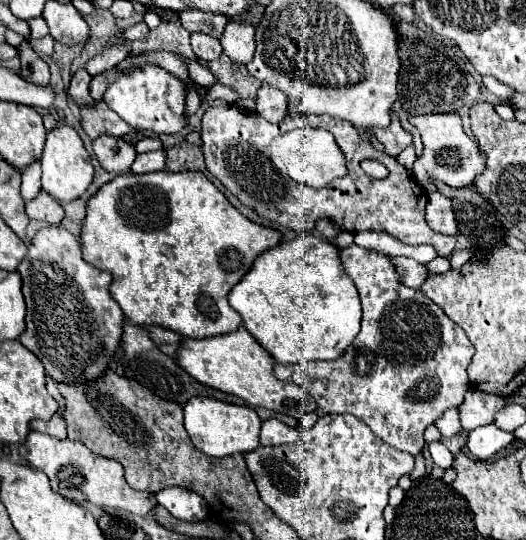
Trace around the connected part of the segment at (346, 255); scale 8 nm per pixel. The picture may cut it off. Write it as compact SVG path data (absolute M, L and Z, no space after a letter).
M353 244L341 250L341 264L361 296L361 332L339 360L301 362L295 366L277 364L275 376L283 382L293 382L305 388L323 414L349 412L361 418L385 444L411 456L417 456L425 448L425 428L435 424L447 408L461 406L463 402L465 390L469 390L467 366L473 358L473 344L469 342L465 332L435 302L431 302L421 290L407 288L401 278L397 278L397 270L387 254L369 252Z

